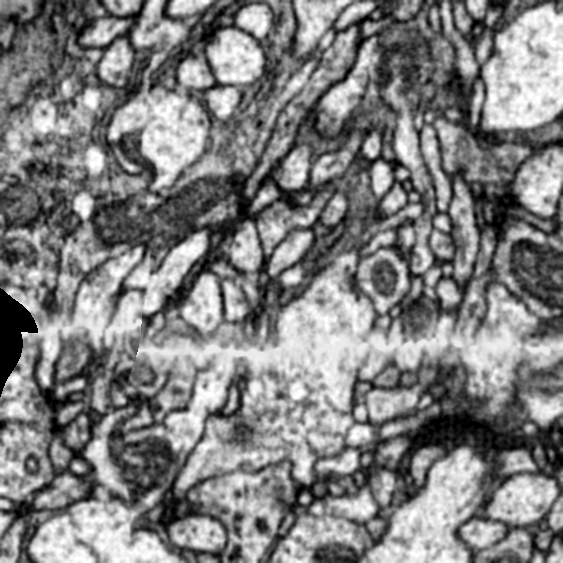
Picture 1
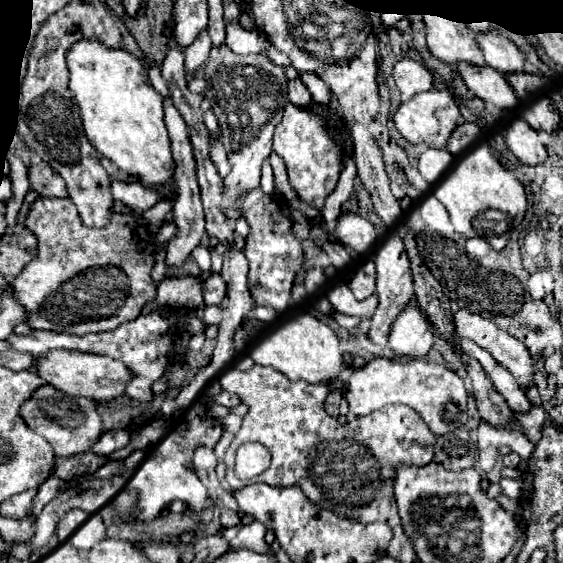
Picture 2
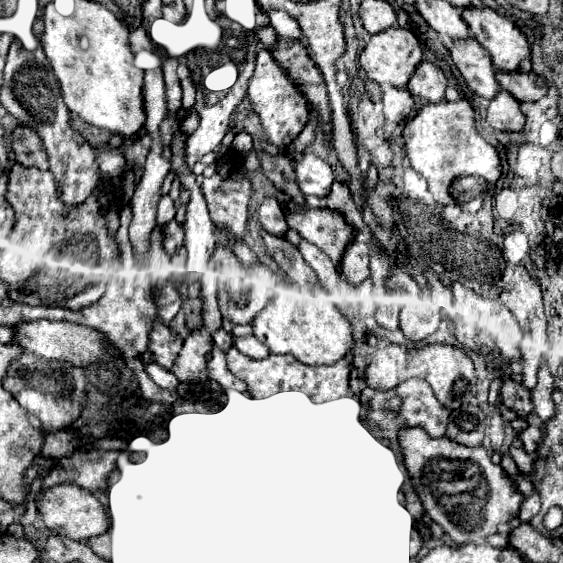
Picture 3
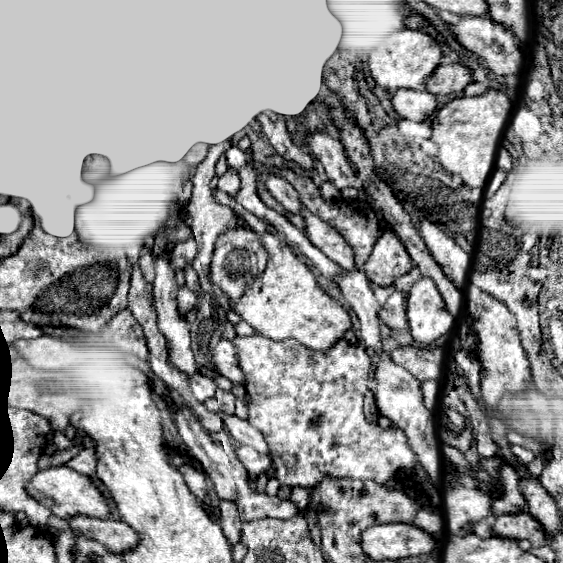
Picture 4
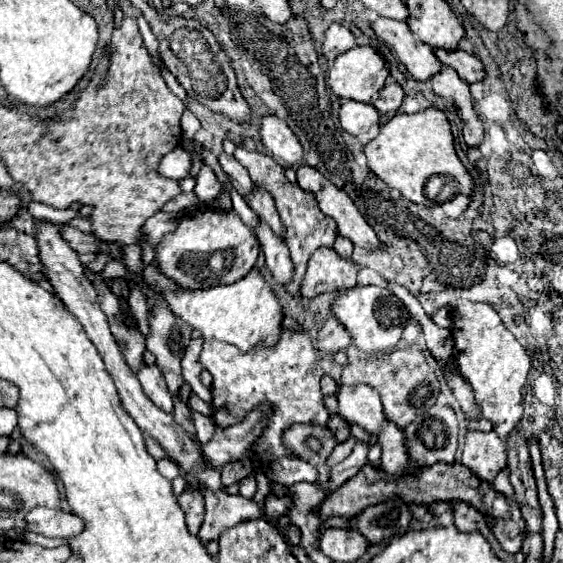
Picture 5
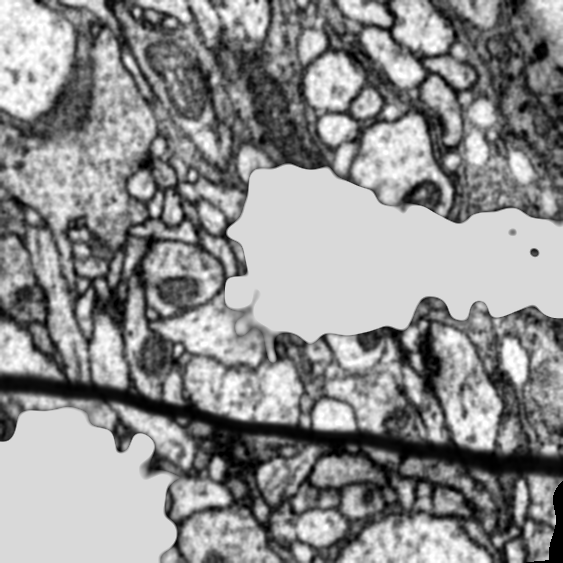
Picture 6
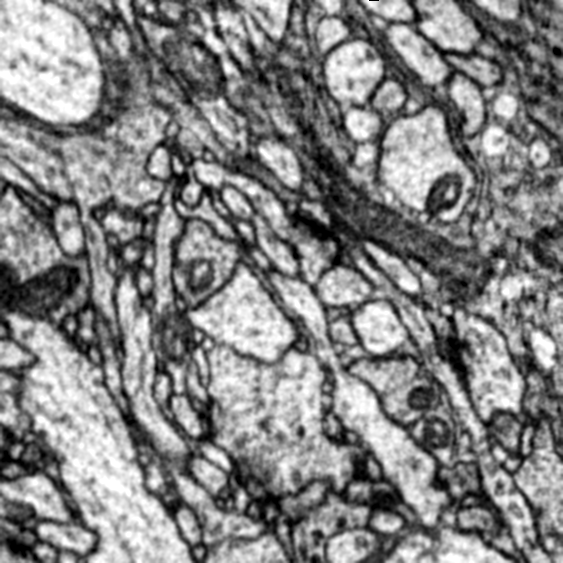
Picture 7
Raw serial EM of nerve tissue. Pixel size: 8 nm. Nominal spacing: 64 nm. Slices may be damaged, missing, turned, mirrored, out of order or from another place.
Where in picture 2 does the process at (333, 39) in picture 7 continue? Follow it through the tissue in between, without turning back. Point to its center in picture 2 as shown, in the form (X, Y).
(411, 77)

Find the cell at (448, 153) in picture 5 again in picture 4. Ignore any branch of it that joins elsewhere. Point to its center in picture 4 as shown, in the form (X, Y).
(476, 139)

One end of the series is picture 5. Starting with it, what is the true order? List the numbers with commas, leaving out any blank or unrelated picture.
5, 6, 7, 4, 1, 3, 2

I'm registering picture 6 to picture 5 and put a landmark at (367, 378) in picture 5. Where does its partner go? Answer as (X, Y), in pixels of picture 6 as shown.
(344, 399)

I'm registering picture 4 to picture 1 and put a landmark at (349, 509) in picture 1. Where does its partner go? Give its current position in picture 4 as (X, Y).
(255, 508)

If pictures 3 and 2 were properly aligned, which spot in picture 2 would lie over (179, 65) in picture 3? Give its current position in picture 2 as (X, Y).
(203, 104)

